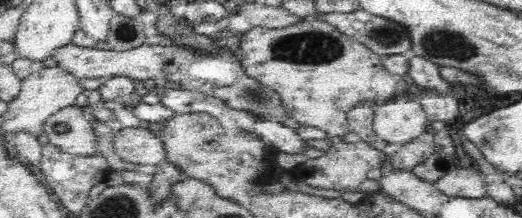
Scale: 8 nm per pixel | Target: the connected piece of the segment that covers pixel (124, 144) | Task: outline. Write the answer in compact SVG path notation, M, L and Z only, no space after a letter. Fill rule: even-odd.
M123 128L115 132L115 153L125 161L158 166L166 161L165 144L149 128Z

